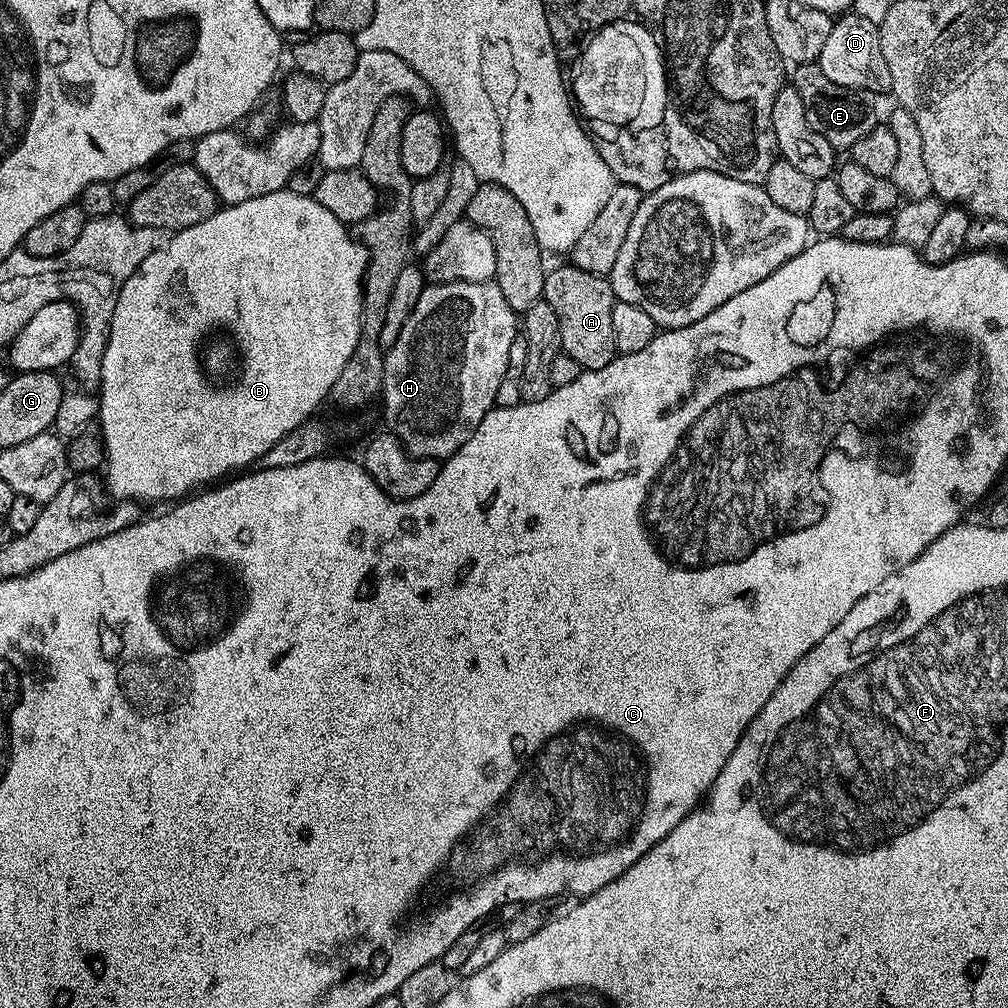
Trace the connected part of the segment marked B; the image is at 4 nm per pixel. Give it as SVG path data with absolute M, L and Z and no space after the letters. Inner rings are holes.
M287 190L262 194L262 198L217 207L206 222L198 222L198 226L186 226L186 230L171 233L165 245L154 250L130 274L114 305L98 387L98 423L104 439L102 465L108 471L107 491L115 499L134 500L145 505L156 504L159 500L179 501L205 486L215 485L255 465L266 450L274 446L274 442L286 438L286 434L290 434L305 420L313 419L315 412L312 411L324 399L329 399L334 382L338 382L346 362L350 362L360 337L368 251L353 233L351 236L348 232L351 232L349 225L334 218L334 214L319 204L315 196L303 196Z

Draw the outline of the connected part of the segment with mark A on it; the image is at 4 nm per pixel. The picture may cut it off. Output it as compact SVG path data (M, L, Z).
M564 262L561 268L556 268L547 273L544 278L544 295L542 297L547 304L554 306L554 314L558 314L558 326L560 327L560 347L574 362L578 362L581 369L593 372L602 370L602 366L616 359L618 353L614 346L614 306L617 299L612 289L611 279L596 276L593 272L587 272L576 268L571 262Z

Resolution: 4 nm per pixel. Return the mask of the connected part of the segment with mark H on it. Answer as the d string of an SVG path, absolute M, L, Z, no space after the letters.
M446 282L445 284L428 284L422 290L422 298L418 298L418 306L406 318L406 326L402 326L402 334L394 342L392 348L387 349L384 357L384 420L387 431L391 432L411 456L419 456L421 460L445 461L452 456L474 434L478 422L486 418L486 414L496 403L498 386L502 383L502 374L506 374L506 366L510 358L510 342L518 334L518 313L502 298L502 290L494 282Z

